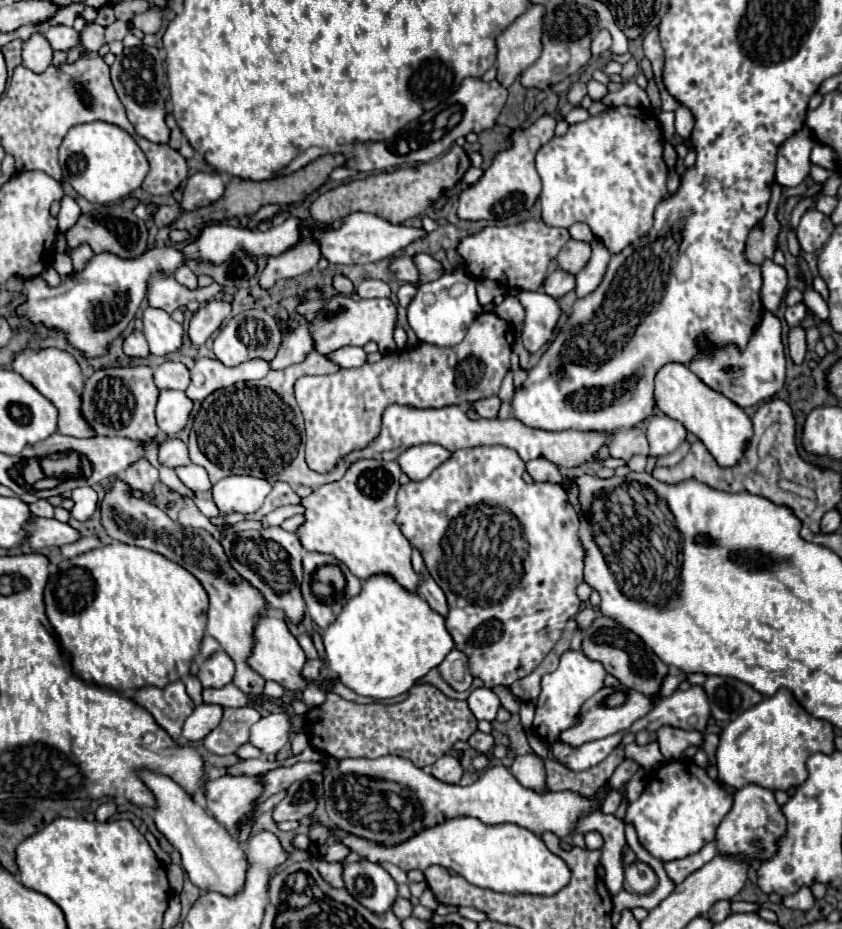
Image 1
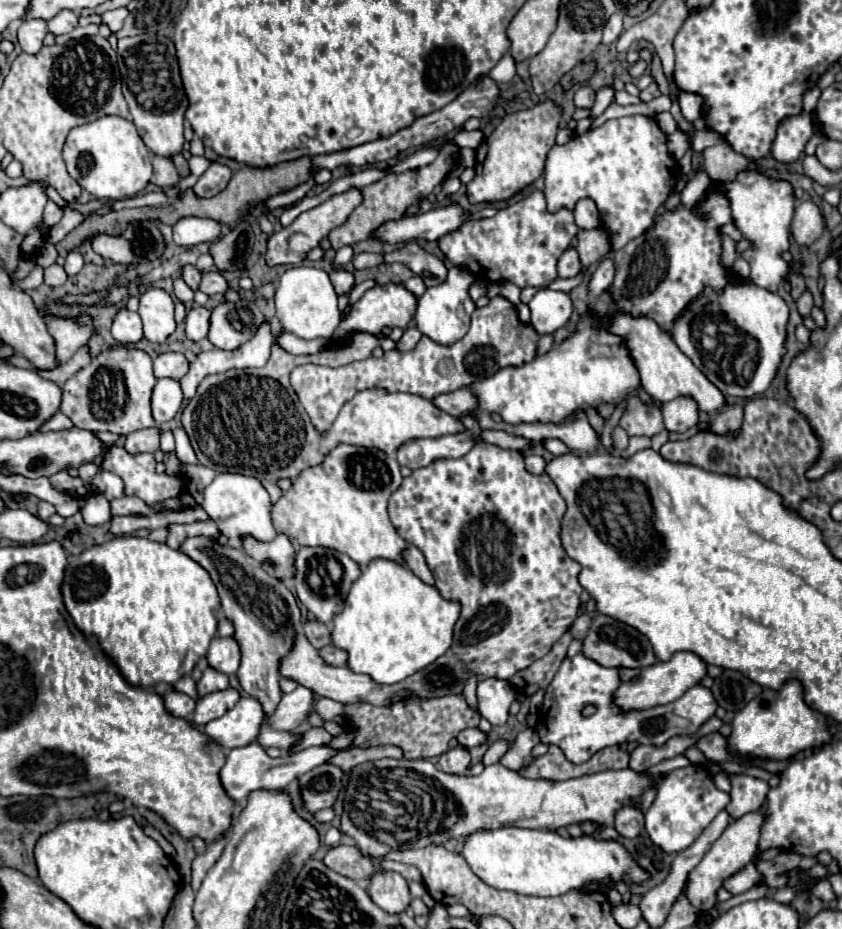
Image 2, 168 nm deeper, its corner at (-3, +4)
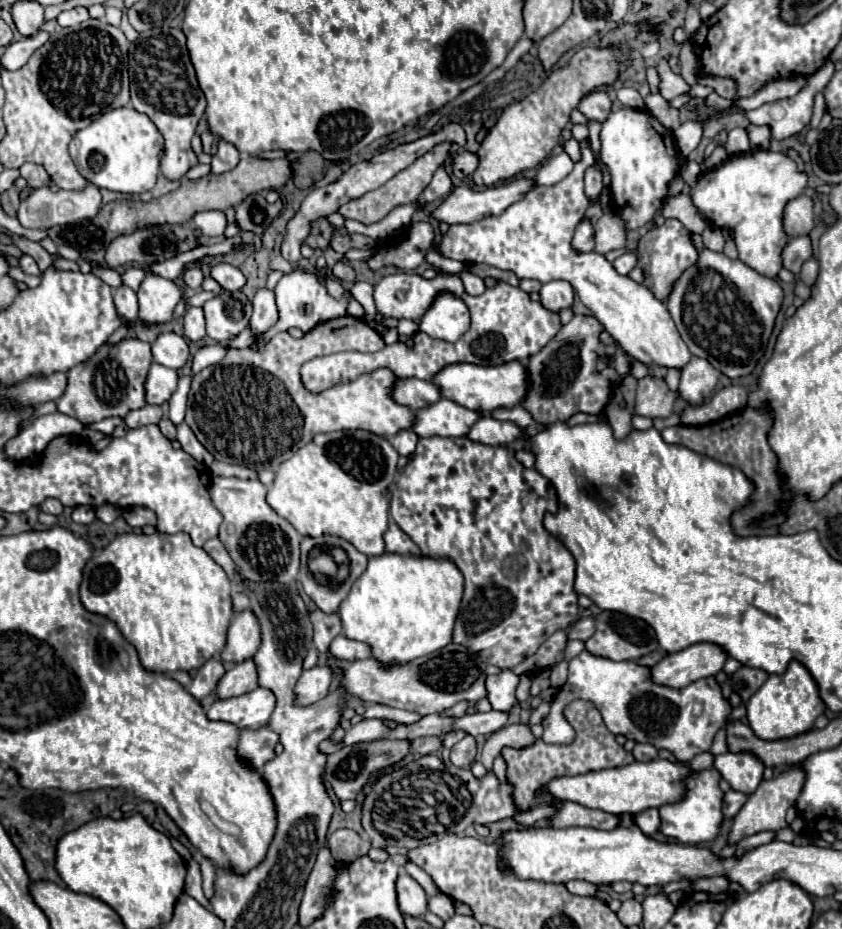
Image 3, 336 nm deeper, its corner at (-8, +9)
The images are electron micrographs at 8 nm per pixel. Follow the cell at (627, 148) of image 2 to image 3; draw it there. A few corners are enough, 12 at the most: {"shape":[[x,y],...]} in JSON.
{"shape":[[647,110],[603,122],[601,160],[629,230],[677,176],[673,134]]}

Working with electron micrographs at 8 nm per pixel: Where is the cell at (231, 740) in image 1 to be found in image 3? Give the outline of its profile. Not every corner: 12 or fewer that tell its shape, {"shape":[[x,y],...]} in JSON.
{"shape":[[255,688],[243,696],[217,698],[209,720],[239,728],[269,722],[275,694]]}

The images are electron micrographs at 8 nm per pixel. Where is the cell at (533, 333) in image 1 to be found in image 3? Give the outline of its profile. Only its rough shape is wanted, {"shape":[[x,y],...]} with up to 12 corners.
{"shape":[[565,280],[543,284],[543,306],[553,312],[569,308],[575,296]]}

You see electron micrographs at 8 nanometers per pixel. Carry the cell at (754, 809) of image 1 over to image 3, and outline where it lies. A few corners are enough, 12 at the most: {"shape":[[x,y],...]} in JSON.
{"shape":[[727,752],[713,764],[731,788],[751,794],[763,762],[751,752]]}

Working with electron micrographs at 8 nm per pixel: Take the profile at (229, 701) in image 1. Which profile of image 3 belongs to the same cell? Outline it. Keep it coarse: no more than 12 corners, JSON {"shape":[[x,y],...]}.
{"shape":[[219,660],[205,662],[187,690],[205,698],[225,674]]}

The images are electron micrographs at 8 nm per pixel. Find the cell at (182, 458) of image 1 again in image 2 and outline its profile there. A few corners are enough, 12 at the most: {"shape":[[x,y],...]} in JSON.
{"shape":[[174,429],[180,463],[198,463],[184,429]]}

